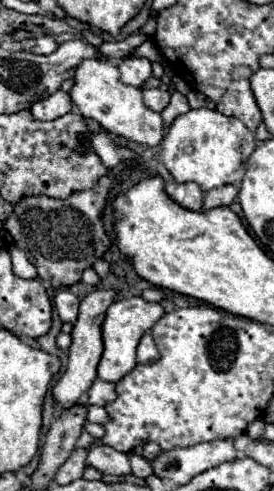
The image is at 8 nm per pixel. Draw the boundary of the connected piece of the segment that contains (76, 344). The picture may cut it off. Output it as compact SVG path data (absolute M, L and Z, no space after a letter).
M94 290L94 292L86 294L86 298L80 304L80 316L78 316L78 320L74 324L74 330L72 330L72 346L70 346L68 370L52 390L56 402L60 406L64 406L64 408L70 408L70 406L78 404L82 400L84 392L90 390L90 386L98 378L98 364L100 364L100 358L102 358L102 352L104 352L102 322L106 318L106 310L114 302L114 296L116 296L116 290Z

